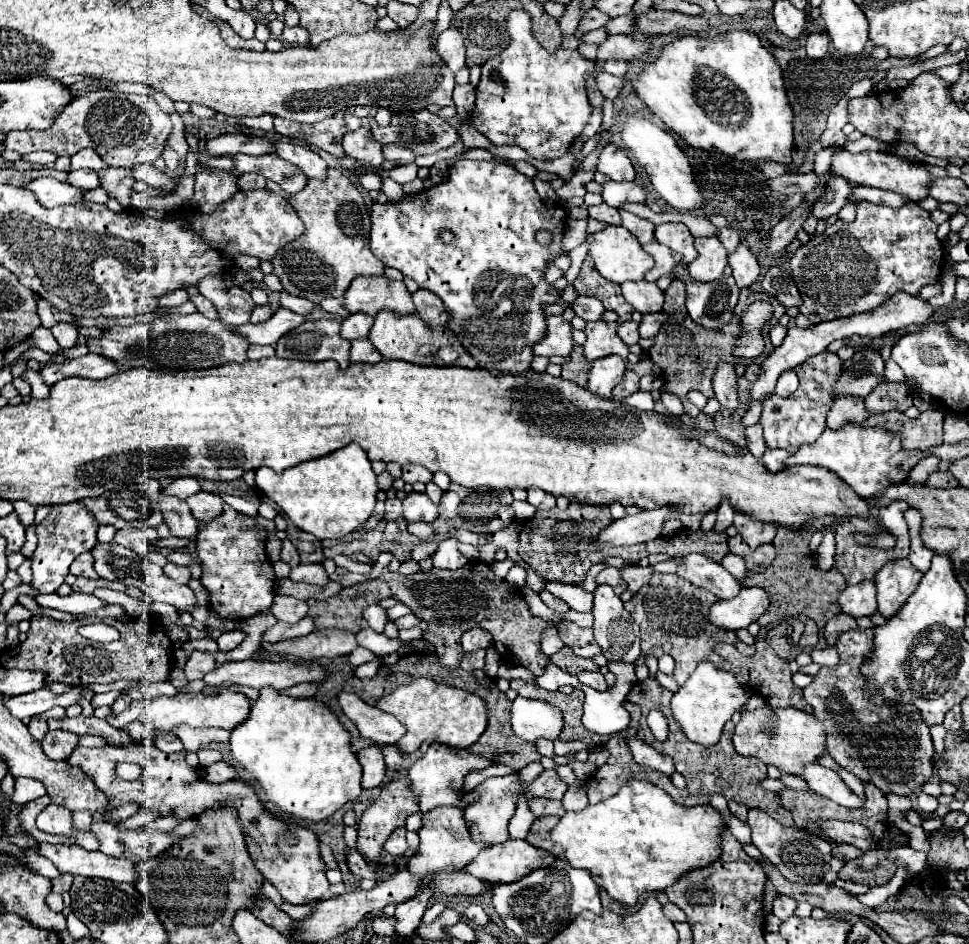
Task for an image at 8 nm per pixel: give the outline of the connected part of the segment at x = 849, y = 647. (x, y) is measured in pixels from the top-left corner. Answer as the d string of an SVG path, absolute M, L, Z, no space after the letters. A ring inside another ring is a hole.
M852 629L844 631L836 641L836 651L840 655L838 665L832 667L820 667L814 681L804 689L804 699L812 707L812 715L822 721L826 729L826 751L834 761L844 767L846 771L854 773L858 779L874 783L884 793L898 793L898 795L910 795L916 793L918 787L922 787L932 777L932 755L934 745L930 737L930 727L924 725L924 719L920 719L920 713L916 713L914 705L876 705L872 697L866 693L866 677L862 675L860 667L870 659L874 649L874 629Z

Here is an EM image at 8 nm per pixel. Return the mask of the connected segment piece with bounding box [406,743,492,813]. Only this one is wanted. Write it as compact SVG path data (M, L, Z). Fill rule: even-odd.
M432 743L428 747L428 751L420 759L414 761L414 765L408 769L406 777L410 779L410 789L412 789L412 793L416 793L422 813L426 813L438 805L454 805L454 807L464 809L466 799L462 799L462 795L460 795L460 791L464 787L464 775L468 771L480 771L488 765L492 765L492 761L482 755L472 755L464 749L452 749L442 743Z

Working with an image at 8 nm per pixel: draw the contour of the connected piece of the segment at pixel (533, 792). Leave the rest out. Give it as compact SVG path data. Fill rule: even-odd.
M546 769L530 787L528 787L528 799L532 797L550 797L550 799L562 799L568 785L558 777L554 769Z

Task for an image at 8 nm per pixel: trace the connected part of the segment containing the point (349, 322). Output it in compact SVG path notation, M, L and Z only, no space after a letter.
M356 313L356 315L348 315L342 321L342 329L340 329L340 337L354 341L354 339L366 339L368 331L374 323L372 315L364 315L364 313Z

